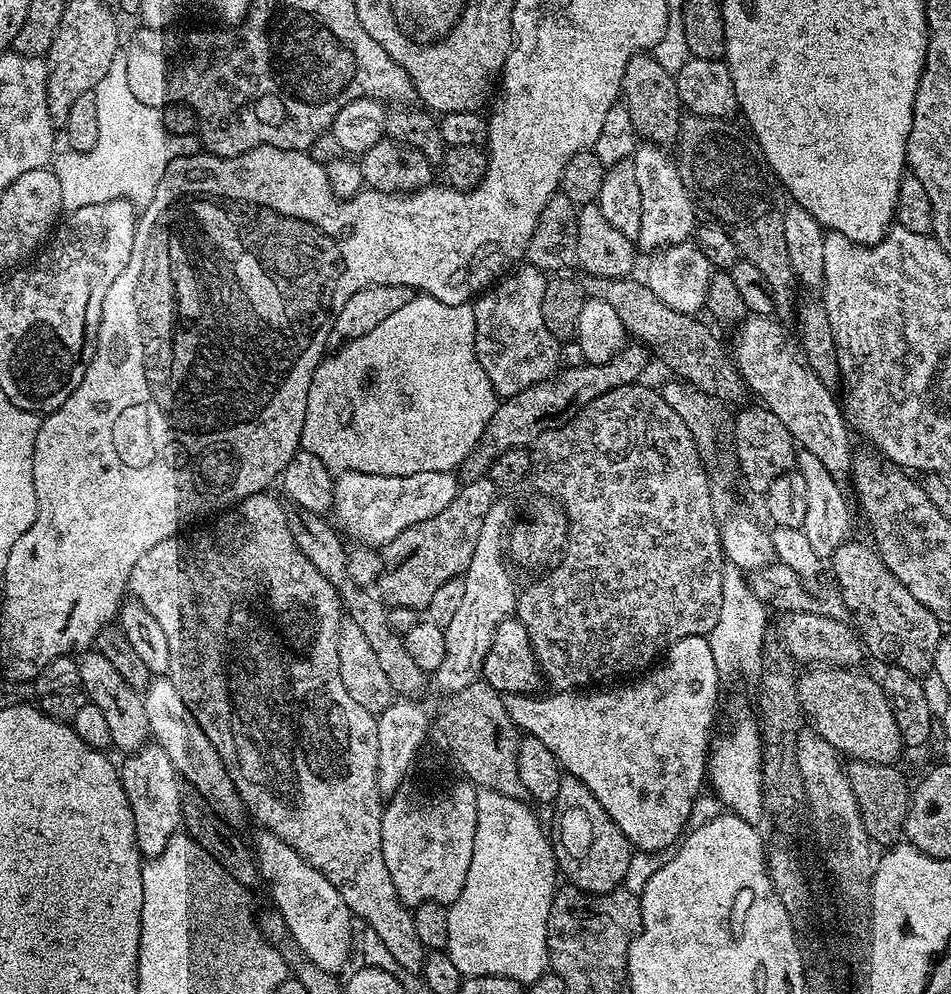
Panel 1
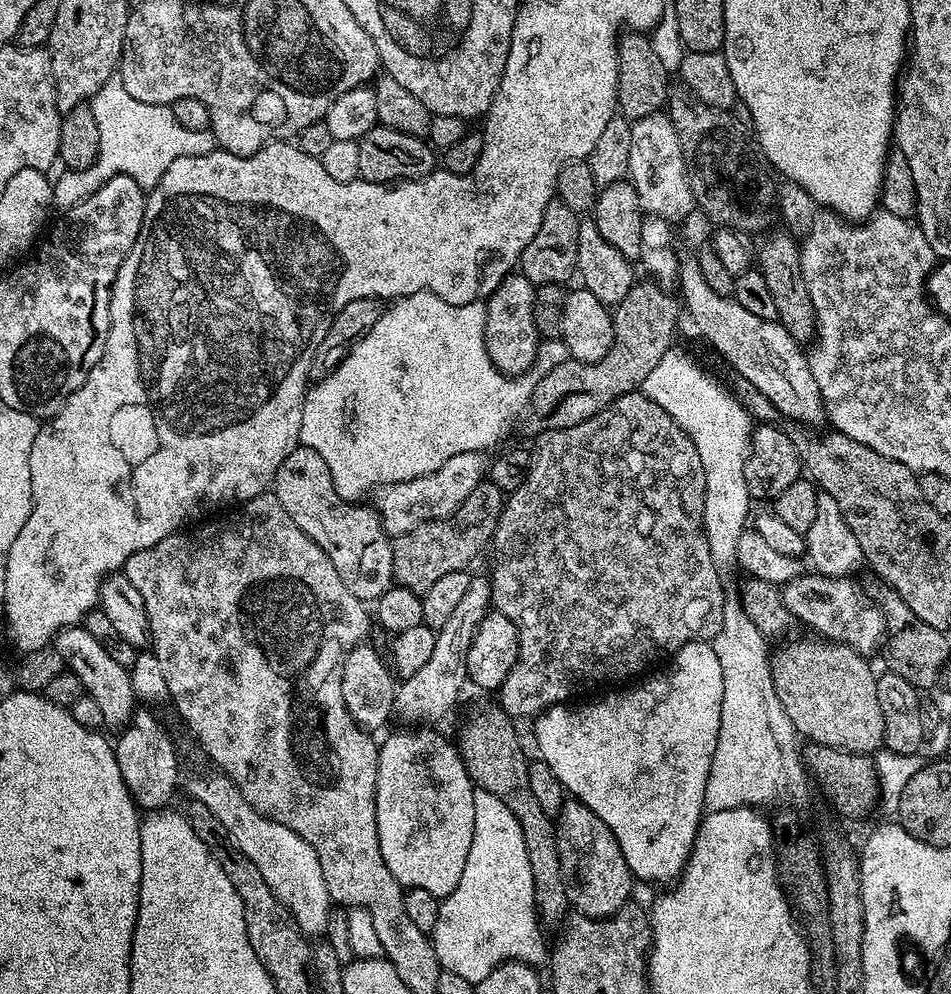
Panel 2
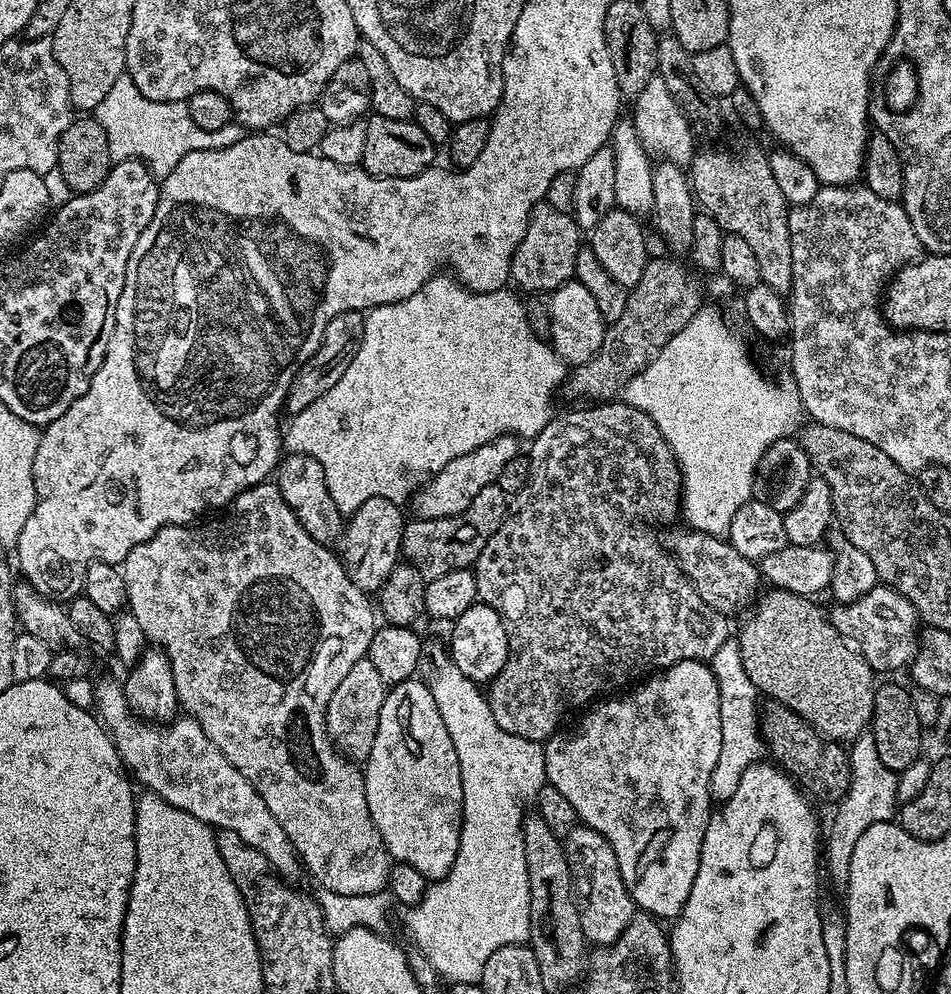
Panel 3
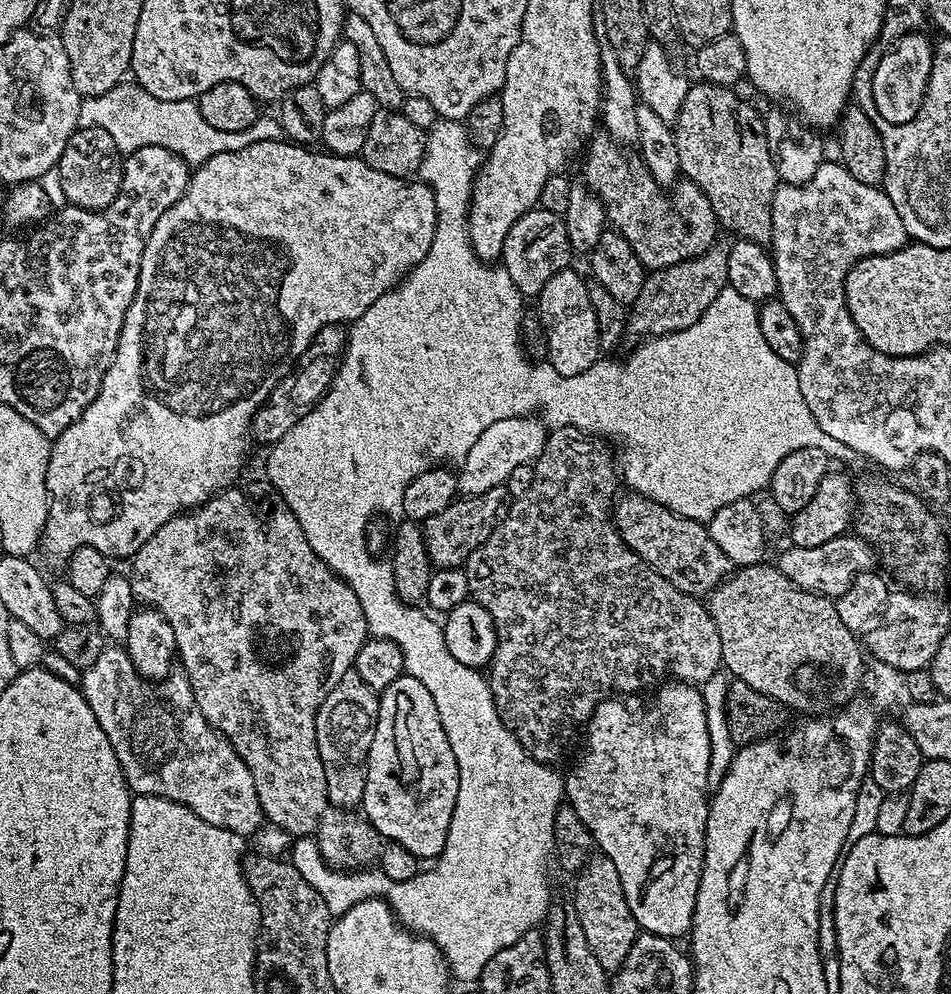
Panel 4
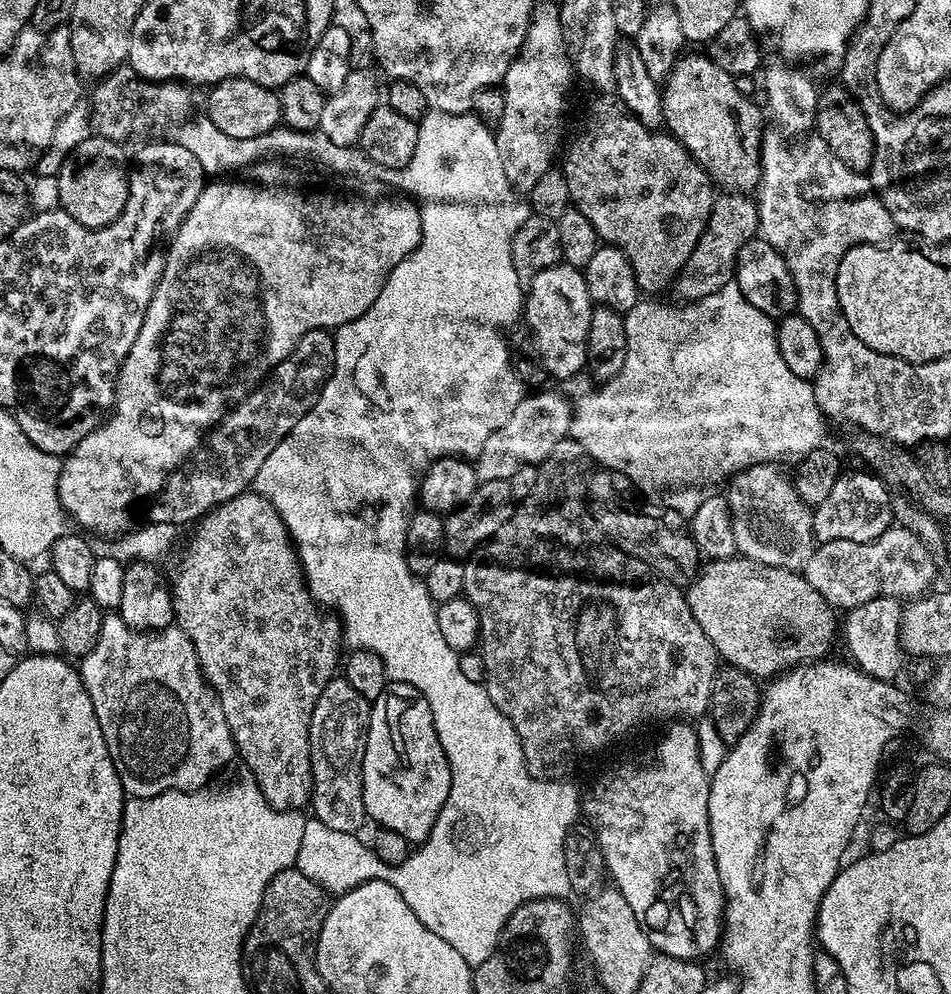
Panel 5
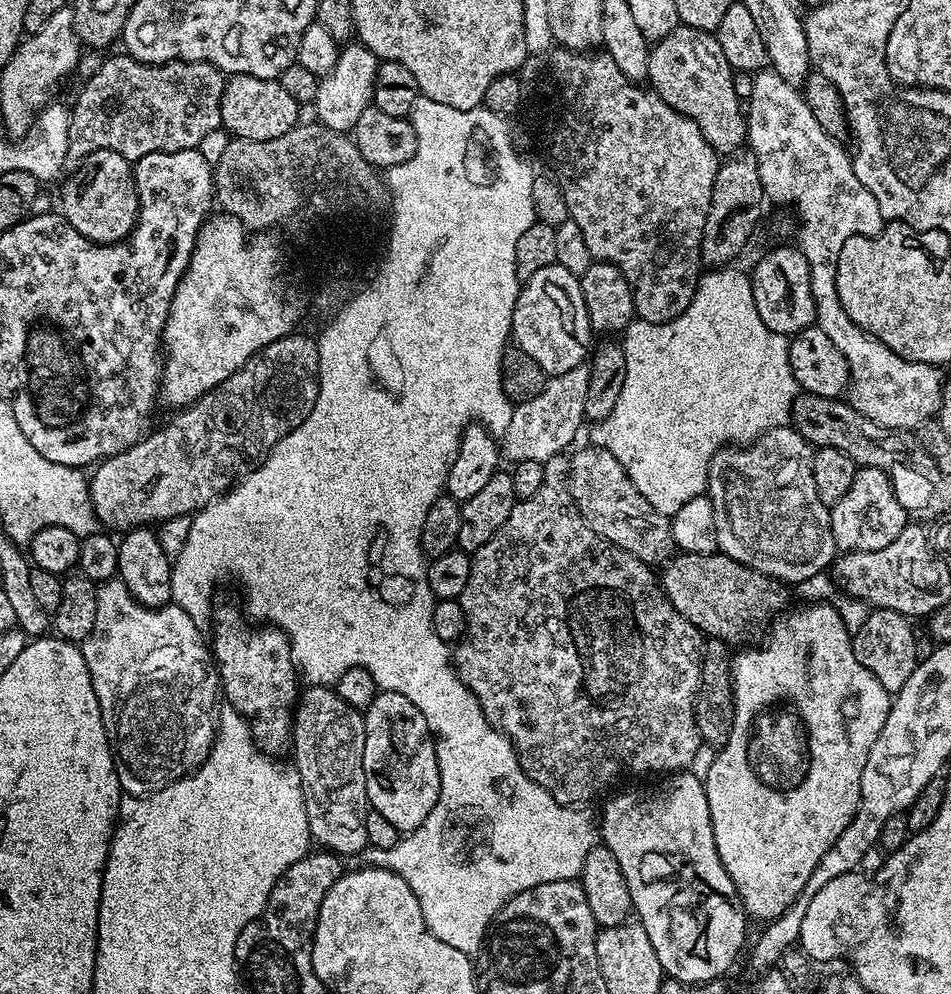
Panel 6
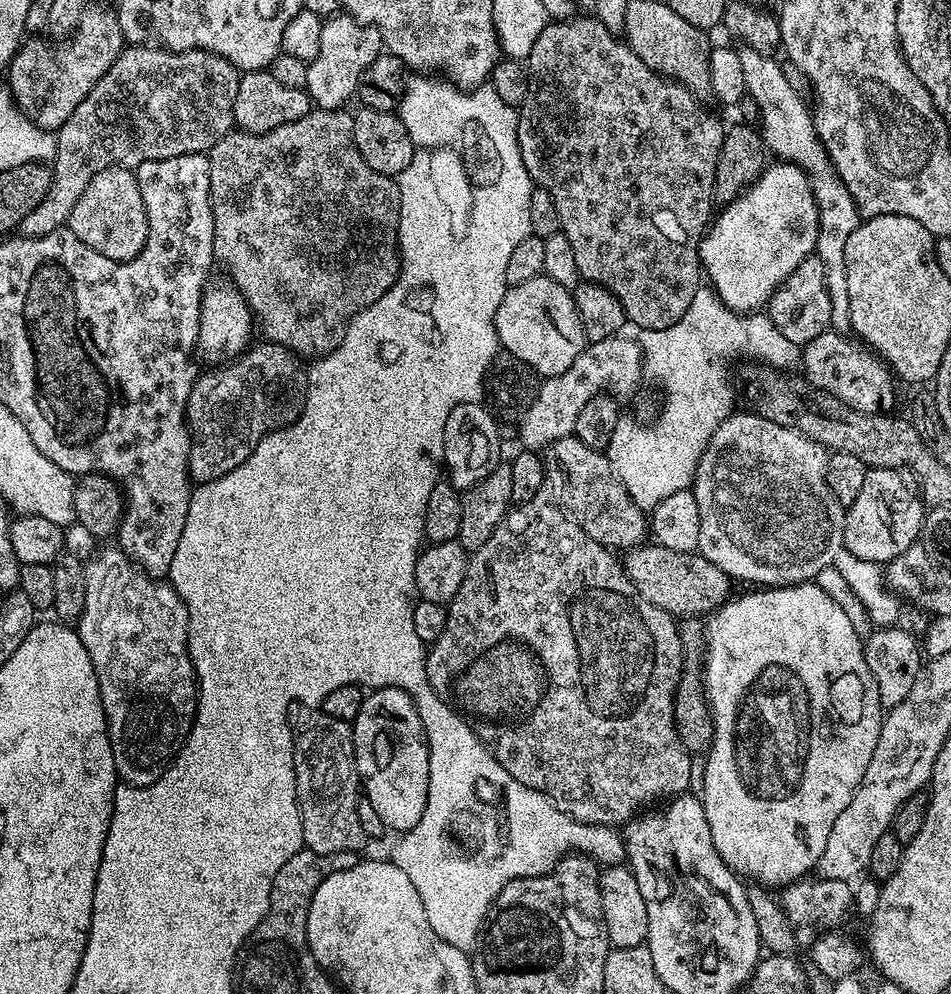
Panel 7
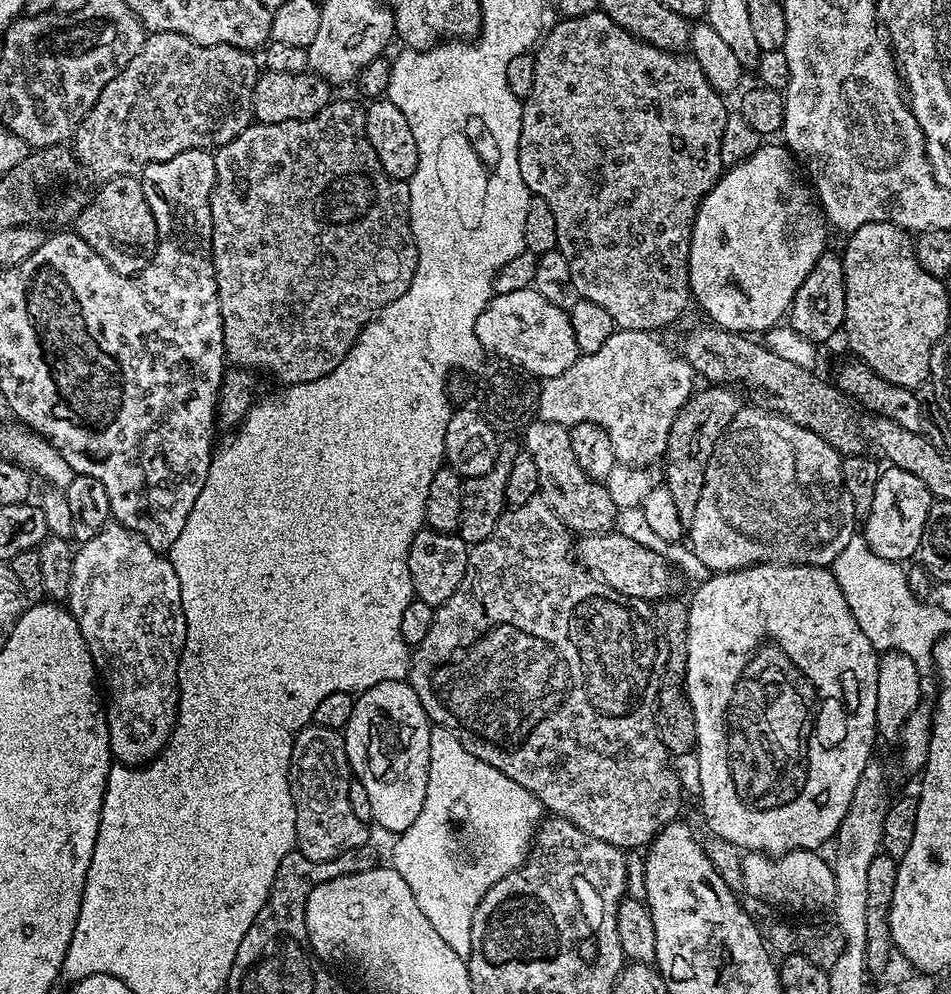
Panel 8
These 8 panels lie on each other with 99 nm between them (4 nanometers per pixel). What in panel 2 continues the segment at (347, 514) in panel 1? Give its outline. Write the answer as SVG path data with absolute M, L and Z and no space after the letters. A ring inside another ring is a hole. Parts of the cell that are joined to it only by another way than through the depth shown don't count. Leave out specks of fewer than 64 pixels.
M463 452L454 454L454 458L450 458L430 474L422 474L406 482L383 485L375 493L374 508L379 513L385 531L395 538L414 530L414 526L422 522L440 520L450 515L458 510L458 506L462 506L462 502L466 502L474 486L485 483L489 467L490 460L484 452Z

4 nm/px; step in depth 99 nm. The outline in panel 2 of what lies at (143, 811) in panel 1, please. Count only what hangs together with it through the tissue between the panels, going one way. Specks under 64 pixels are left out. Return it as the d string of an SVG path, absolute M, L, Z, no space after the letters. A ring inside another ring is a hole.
M140 706L132 713L130 723L119 733L120 736L114 740L116 749L116 761L118 770L122 770L122 778L132 795L132 801L137 809L145 810L164 810L169 807L172 795L176 792L176 775L179 774L180 768L176 765L176 748L172 745L172 736L156 721L156 716L151 707Z

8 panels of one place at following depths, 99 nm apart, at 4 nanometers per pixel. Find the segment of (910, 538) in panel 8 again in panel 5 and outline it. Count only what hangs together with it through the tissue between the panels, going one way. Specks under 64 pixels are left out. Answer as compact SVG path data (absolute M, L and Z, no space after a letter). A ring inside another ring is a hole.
M868 470L863 471L841 471L838 482L834 482L829 496L812 508L812 525L820 544L839 540L870 542L877 540L886 529L893 527L891 512L893 493L879 476Z

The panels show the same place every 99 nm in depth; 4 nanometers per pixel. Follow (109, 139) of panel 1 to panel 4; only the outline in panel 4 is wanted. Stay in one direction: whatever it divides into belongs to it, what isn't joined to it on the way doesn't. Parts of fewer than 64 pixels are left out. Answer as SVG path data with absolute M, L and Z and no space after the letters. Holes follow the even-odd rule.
M121 82L106 94L81 99L80 124L106 130L122 154L142 146L162 146L178 154L190 166L205 164L214 154L237 152L254 142L278 140L284 136L279 119L275 115L264 114L257 115L246 130L214 130L214 126L202 118L202 110L196 100L159 100L135 82Z

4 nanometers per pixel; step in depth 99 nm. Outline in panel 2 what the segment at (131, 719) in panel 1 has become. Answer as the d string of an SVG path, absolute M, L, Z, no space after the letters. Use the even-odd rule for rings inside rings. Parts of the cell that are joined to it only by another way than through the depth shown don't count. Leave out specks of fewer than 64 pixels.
M82 626L64 628L60 631L54 641L54 651L64 659L67 671L74 673L78 682L82 682L87 696L94 698L94 703L102 709L105 725L109 729L123 729L131 721L132 713L138 707L131 671L118 666L118 662L110 658L104 641L94 638L94 634L90 634Z

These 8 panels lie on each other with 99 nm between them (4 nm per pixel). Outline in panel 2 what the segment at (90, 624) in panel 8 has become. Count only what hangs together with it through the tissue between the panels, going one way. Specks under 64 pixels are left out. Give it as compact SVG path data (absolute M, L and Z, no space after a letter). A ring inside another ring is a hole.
M200 776L188 784L188 792L195 803L206 806L206 810L214 813L214 818L226 826L234 846L262 870L262 878L266 878L266 886L274 890L274 894L290 910L300 931L309 938L316 938L319 932L328 928L328 919L332 916L334 905L326 890L326 878L322 874L322 866L318 862L318 854L286 826L266 818L238 790L238 786L229 776Z

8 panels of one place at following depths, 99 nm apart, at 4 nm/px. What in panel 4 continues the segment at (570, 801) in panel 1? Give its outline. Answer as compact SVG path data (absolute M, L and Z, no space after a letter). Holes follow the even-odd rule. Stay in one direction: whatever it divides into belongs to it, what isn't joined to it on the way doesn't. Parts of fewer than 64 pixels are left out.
M593 854L584 863L575 880L574 903L578 910L578 922L582 922L582 931L586 934L586 942L590 950L594 950L594 958L602 962L604 971L615 973L622 962L626 962L626 954L630 954L630 946L634 946L638 935L636 919L634 914L630 914L626 894L622 894L622 878L618 878L618 869L610 858L603 854Z

